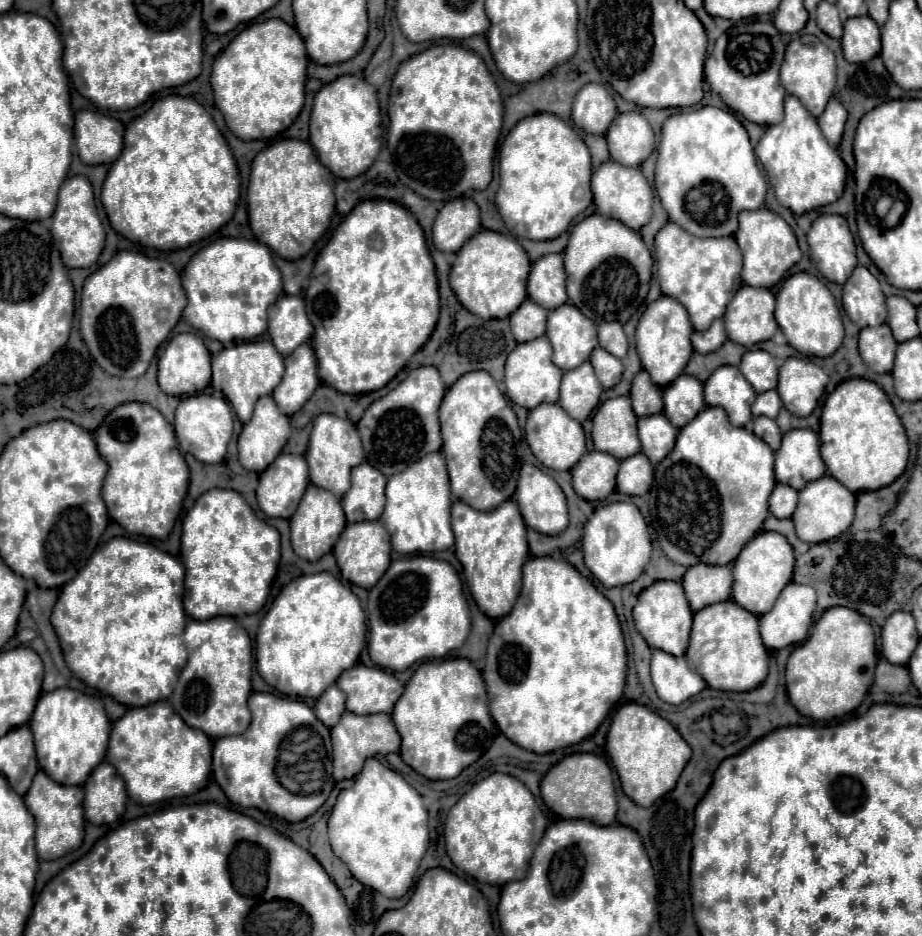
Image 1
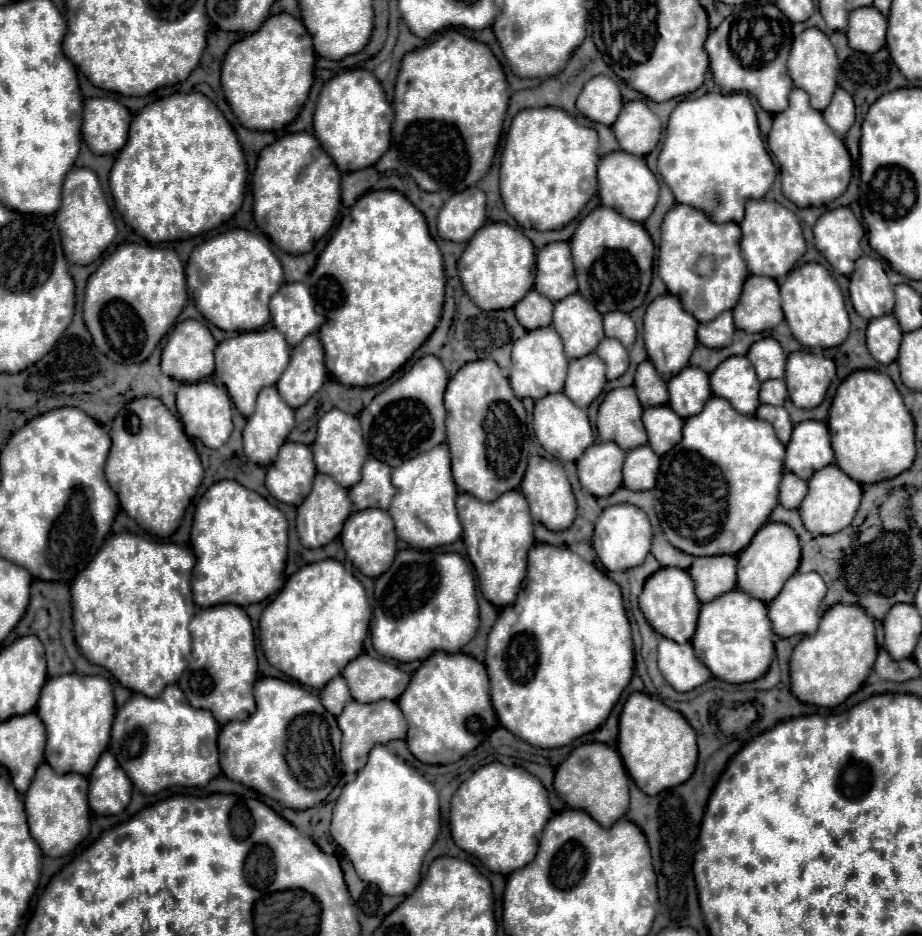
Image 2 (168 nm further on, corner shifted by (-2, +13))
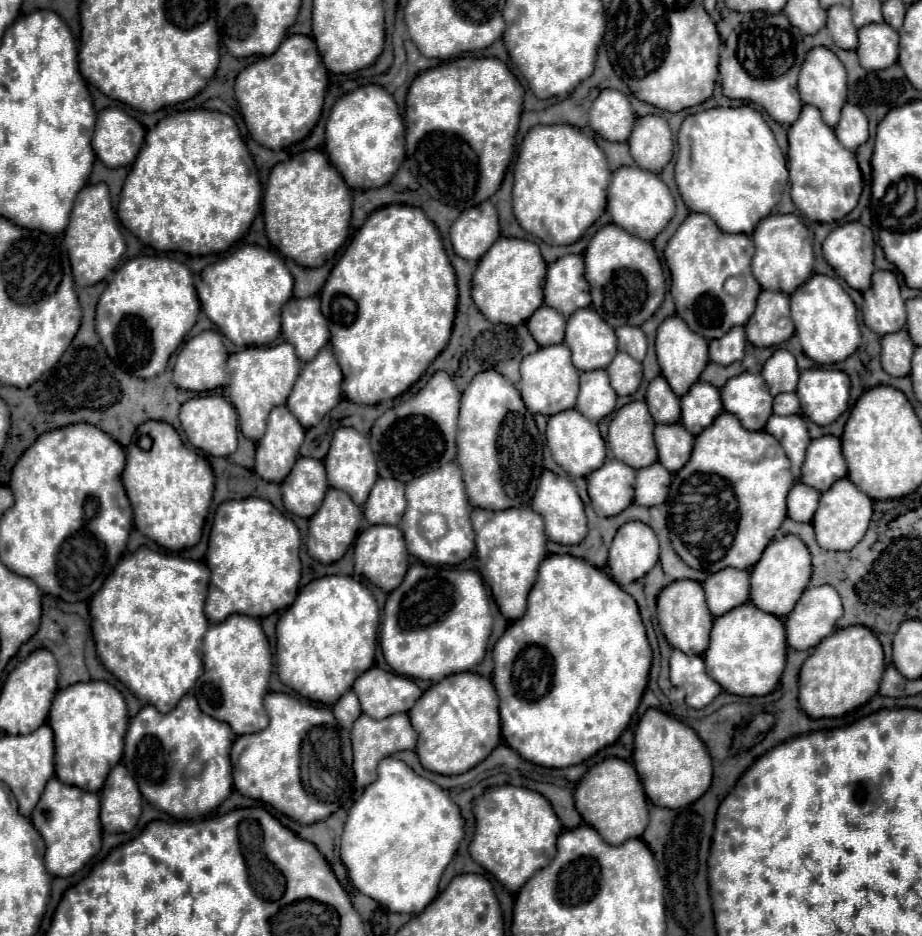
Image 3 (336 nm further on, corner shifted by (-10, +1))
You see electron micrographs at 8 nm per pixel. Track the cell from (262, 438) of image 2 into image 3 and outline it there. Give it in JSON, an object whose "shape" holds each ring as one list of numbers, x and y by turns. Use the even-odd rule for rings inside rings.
{"shape":[[287,406,273,408,265,436,257,442,255,472,267,482,283,482,299,456,303,436,303,426,291,416]]}

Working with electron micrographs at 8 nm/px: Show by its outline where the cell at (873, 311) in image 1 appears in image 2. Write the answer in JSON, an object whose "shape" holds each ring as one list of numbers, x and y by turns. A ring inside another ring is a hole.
{"shape":[[861,256,855,262,849,292,855,312,865,320,873,320,893,312,895,306,893,286,879,260]]}

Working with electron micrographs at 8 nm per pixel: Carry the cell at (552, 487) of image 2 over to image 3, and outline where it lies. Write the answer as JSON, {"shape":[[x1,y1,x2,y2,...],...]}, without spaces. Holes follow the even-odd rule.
{"shape":[[545,470,539,478,539,488,535,490,535,496,531,500,531,508,543,516,545,520,545,534,549,540,557,544,579,544,587,534,587,518,583,510,583,502,577,494,575,484,565,478,557,476,551,470]]}

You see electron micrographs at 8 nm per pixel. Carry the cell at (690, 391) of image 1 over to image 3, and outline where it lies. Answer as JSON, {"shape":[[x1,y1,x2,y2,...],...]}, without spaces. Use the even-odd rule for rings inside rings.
{"shape":[[695,382,691,386,691,392,681,398,681,422,693,436,707,428,721,412,723,404,719,388,715,388,713,384]]}

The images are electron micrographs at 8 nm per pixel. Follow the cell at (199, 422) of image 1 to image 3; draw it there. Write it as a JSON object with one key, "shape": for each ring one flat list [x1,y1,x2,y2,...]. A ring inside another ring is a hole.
{"shape":[[197,396,187,400,181,406,179,420,187,434,187,440,195,448,213,456,229,456,237,450,237,412,235,406,223,396]]}

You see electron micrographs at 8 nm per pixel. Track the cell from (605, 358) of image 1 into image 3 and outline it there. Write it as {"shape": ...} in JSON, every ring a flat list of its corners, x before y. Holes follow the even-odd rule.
{"shape":[[617,352,613,362,607,366,611,386,617,392,617,396,629,396,637,390,641,382,641,364,627,356,627,352]]}

